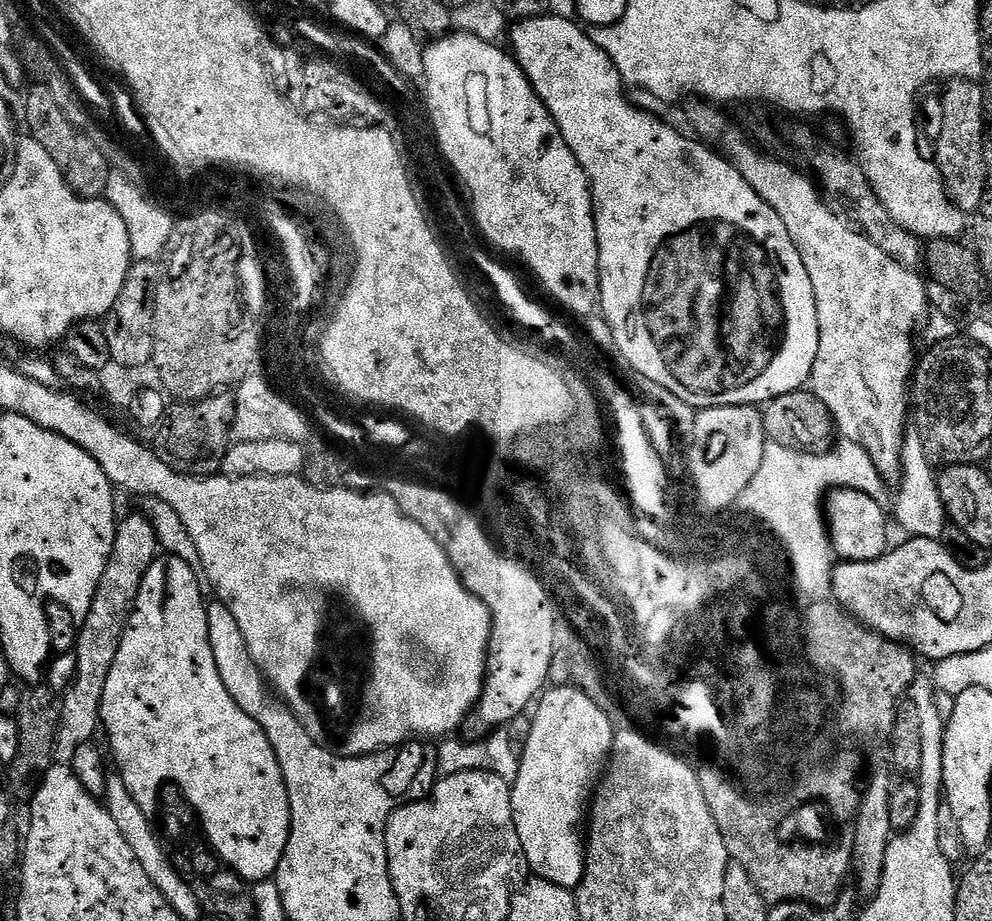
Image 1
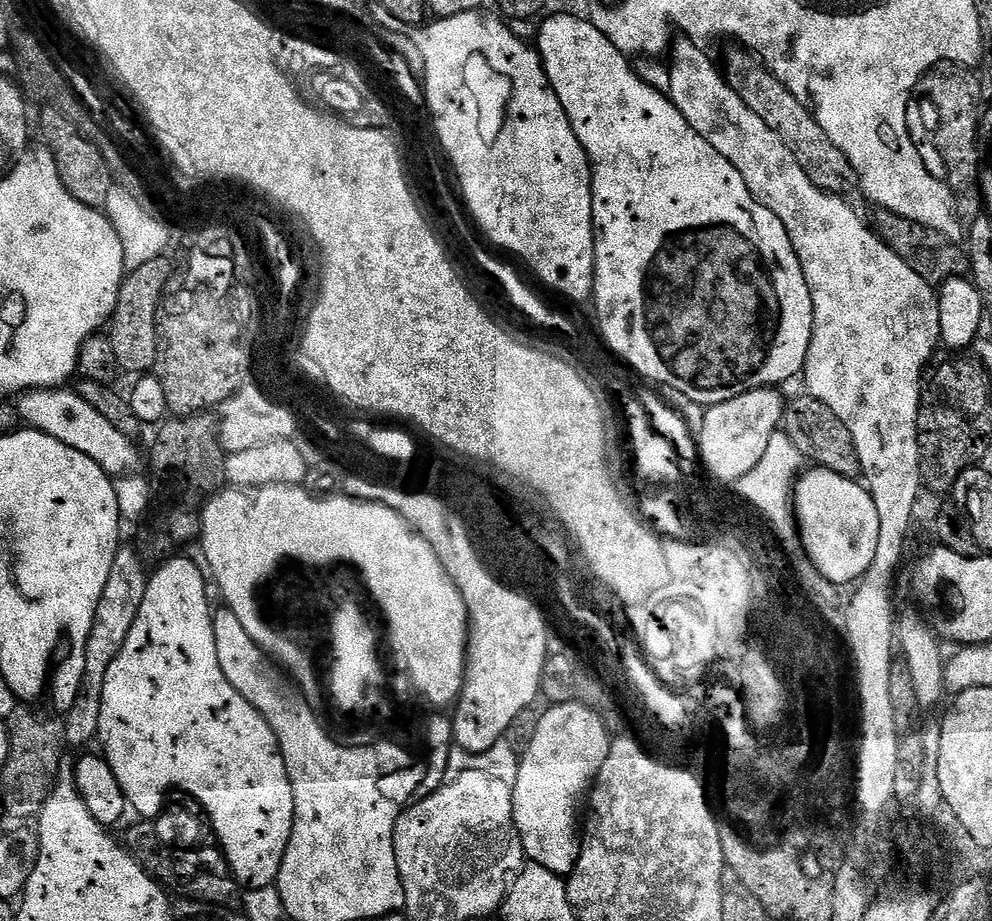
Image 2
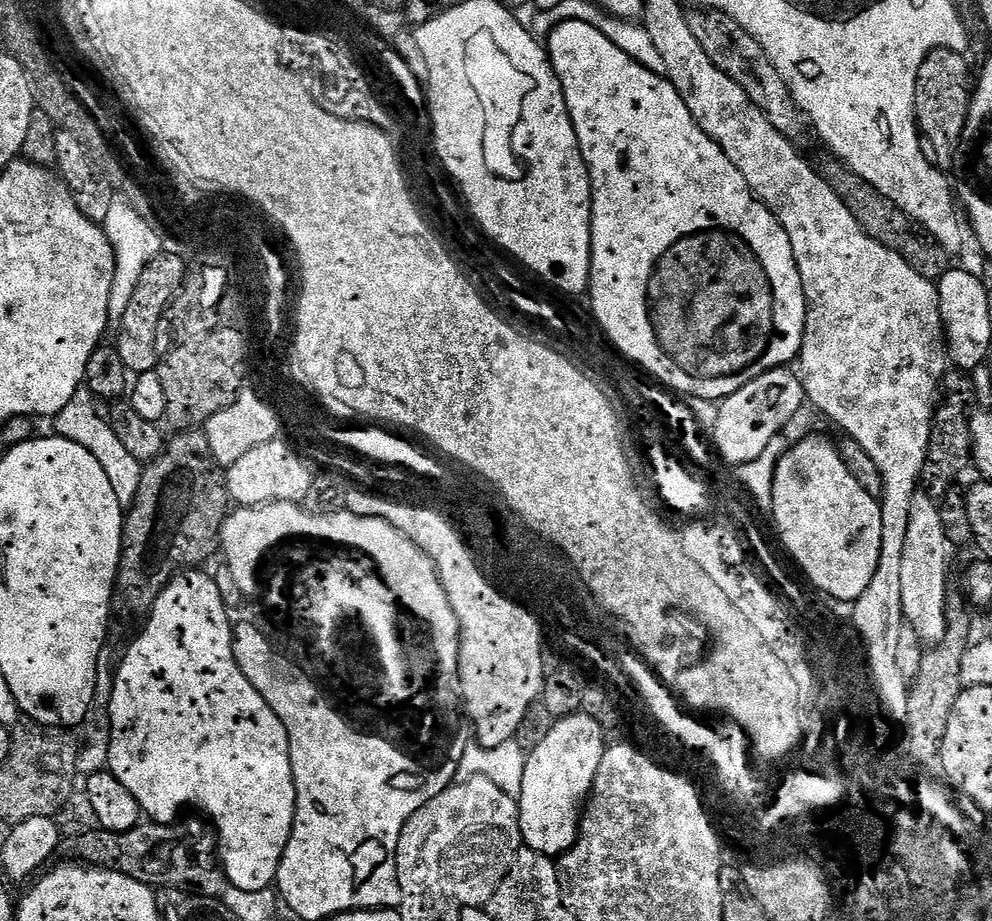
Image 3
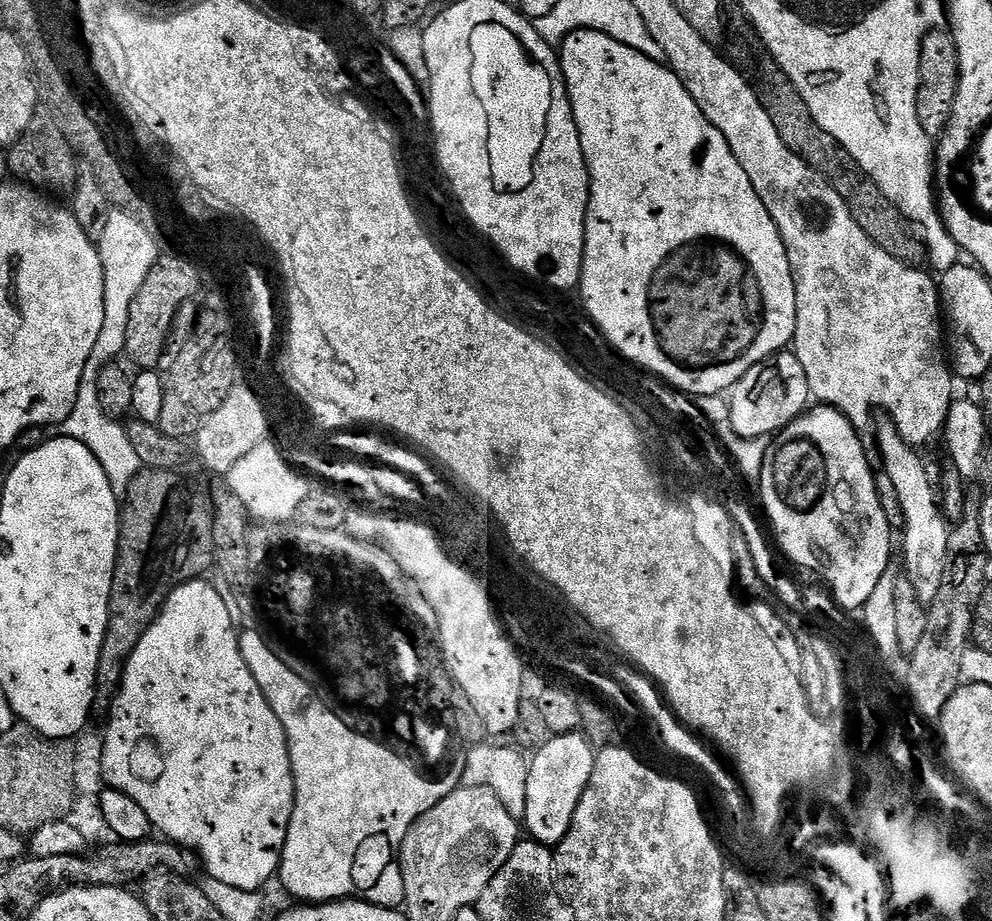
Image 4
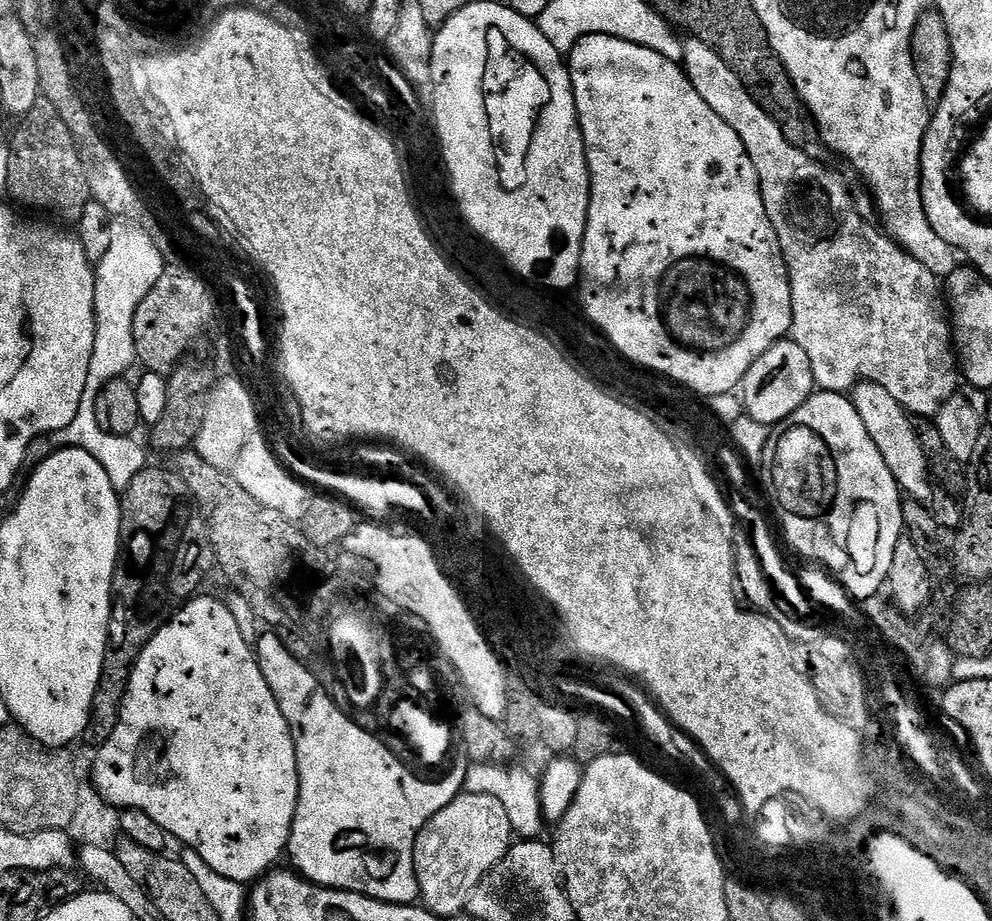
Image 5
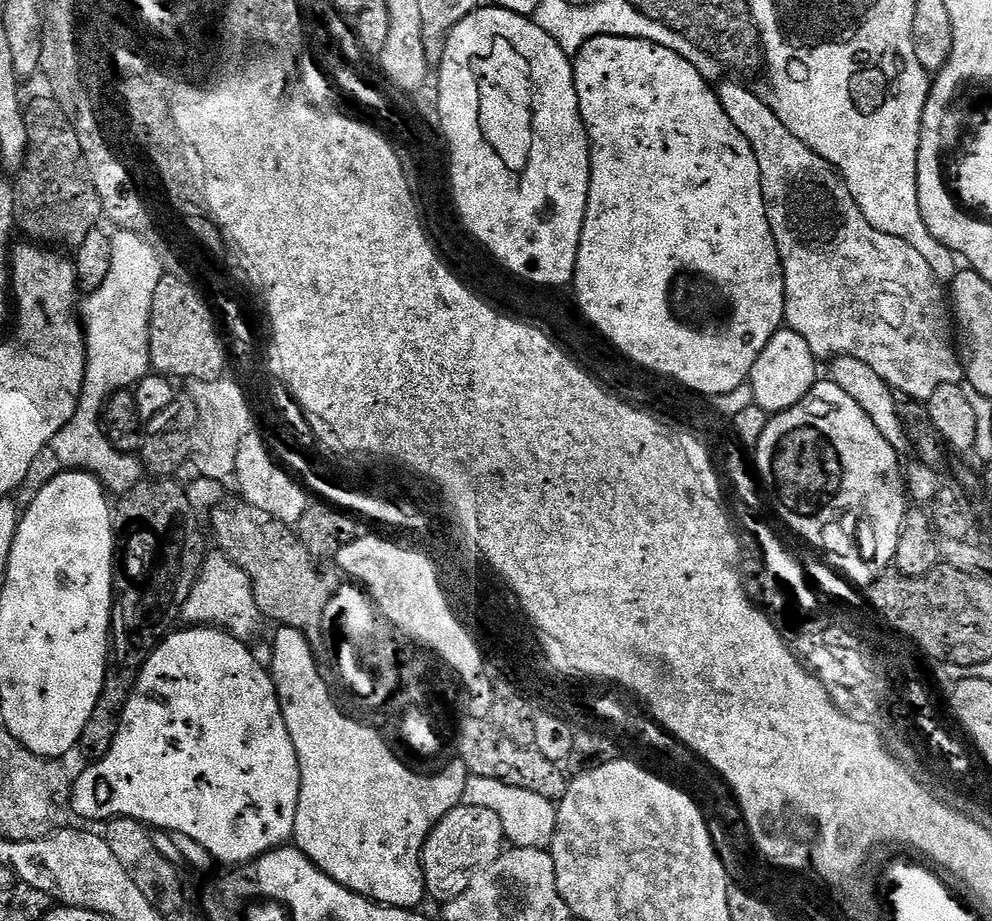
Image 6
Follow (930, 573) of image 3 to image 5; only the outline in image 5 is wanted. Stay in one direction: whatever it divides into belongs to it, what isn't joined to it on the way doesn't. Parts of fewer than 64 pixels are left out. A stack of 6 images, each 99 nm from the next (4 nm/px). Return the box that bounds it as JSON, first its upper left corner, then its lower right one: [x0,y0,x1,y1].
[850,380,934,502]

